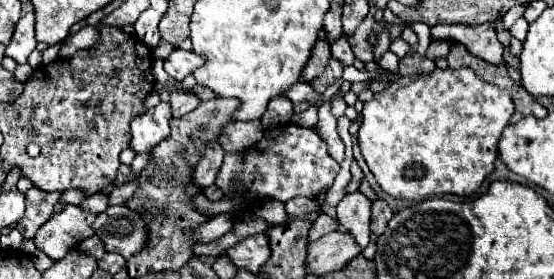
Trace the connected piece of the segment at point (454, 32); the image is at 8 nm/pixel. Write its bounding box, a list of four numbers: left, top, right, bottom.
[430,24,504,64]

